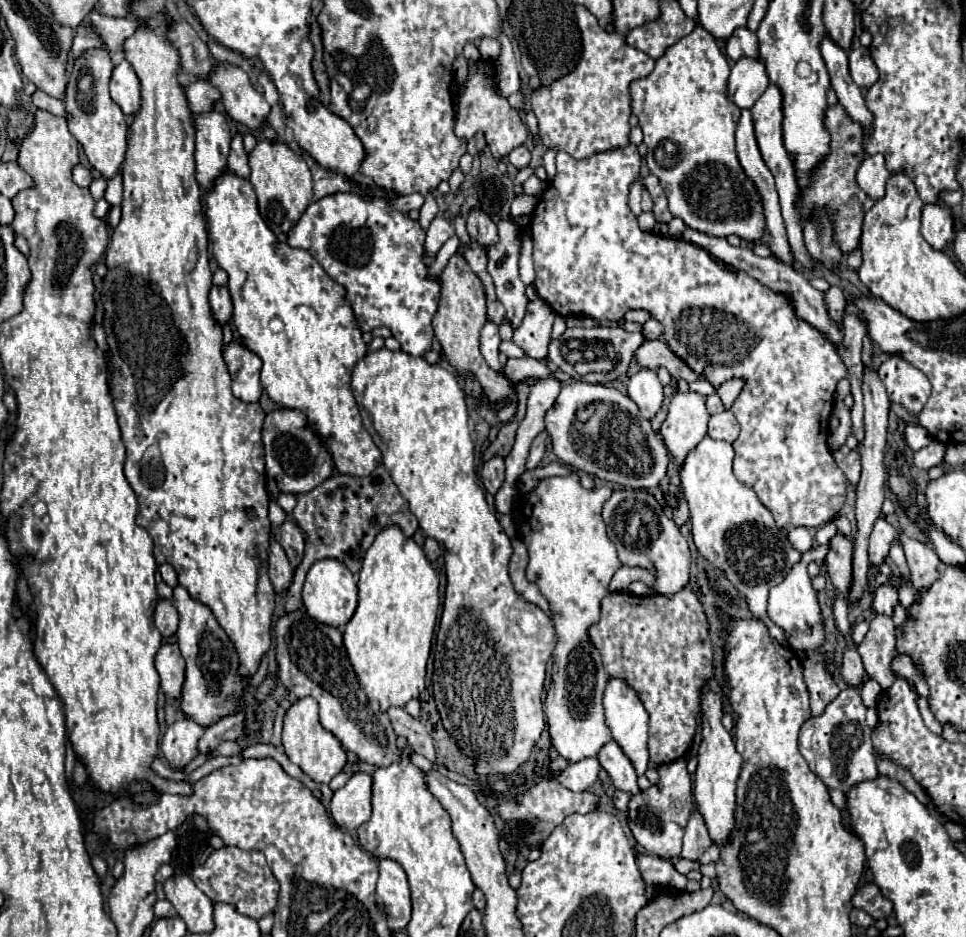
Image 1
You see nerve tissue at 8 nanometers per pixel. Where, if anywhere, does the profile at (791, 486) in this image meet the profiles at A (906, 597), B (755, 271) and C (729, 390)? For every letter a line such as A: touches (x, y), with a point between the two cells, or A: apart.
A: apart
B: touches (763, 285)
C: touches (740, 389)

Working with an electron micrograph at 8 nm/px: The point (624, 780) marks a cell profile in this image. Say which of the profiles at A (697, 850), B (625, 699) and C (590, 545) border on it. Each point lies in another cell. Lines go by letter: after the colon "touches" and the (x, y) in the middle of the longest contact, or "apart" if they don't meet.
A: apart
B: touches (626, 756)
C: touches (602, 746)

